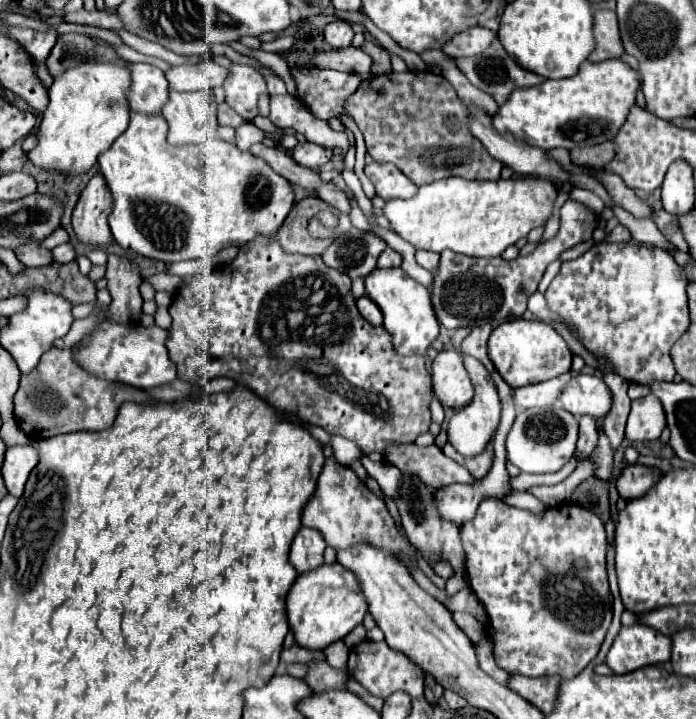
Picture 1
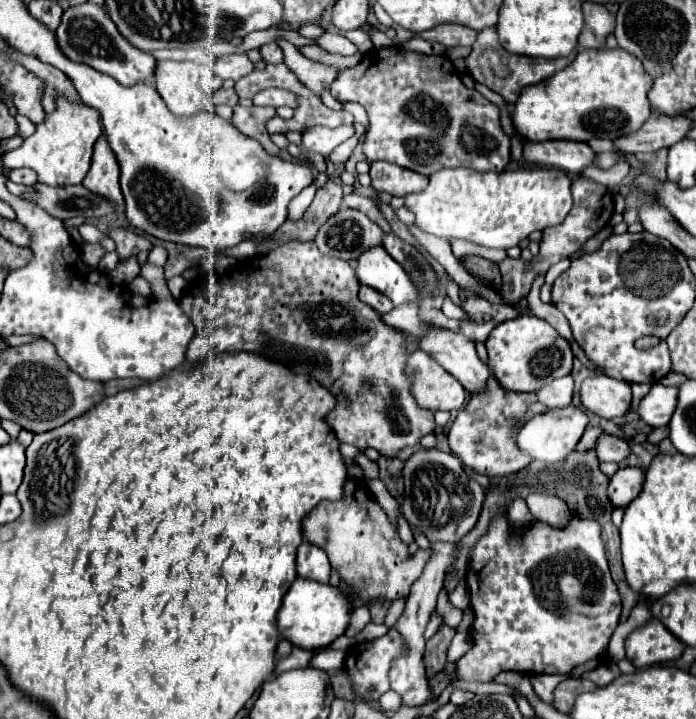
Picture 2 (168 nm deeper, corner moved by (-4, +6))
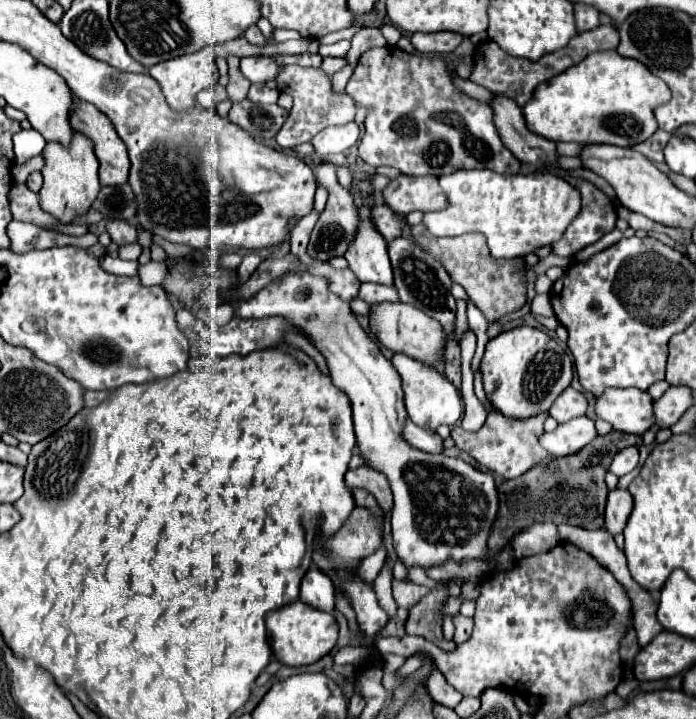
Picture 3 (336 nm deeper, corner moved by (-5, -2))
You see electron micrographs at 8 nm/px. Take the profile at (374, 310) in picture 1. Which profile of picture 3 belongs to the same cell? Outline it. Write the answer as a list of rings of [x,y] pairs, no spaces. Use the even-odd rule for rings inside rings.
[[[362,283],[360,285],[360,299],[364,299],[368,305],[376,305],[382,301],[398,301],[398,293],[396,289],[390,285],[380,285],[380,283]]]

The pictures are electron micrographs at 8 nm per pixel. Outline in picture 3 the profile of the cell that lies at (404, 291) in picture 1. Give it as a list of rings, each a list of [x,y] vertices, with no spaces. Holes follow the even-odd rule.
[[[360,189],[360,197],[364,203],[360,203],[360,225],[358,235],[354,237],[354,243],[350,243],[346,251],[346,259],[350,269],[360,281],[374,281],[382,285],[392,285],[392,267],[386,251],[386,239],[374,231],[374,223],[370,223],[370,207],[366,201],[370,199],[372,191]]]

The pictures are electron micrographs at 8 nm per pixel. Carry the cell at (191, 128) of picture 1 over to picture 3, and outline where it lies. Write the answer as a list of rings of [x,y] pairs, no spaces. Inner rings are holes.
[[[204,47],[202,51],[162,61],[162,63],[150,67],[150,75],[160,83],[168,105],[174,111],[186,111],[186,109],[196,105],[196,95],[202,89],[206,89],[206,87],[210,87],[210,85],[214,85],[218,81],[218,67],[216,67],[214,49],[212,47]]]

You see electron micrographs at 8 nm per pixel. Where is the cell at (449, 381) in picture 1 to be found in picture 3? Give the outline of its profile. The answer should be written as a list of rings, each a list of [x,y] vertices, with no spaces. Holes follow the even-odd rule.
[[[402,353],[392,355],[392,365],[402,379],[408,417],[418,427],[426,427],[426,429],[436,431],[440,425],[452,427],[458,423],[464,407],[462,407],[460,393],[456,391],[456,387],[448,379],[444,379],[434,367],[426,367],[426,363],[418,363],[418,359],[410,359],[408,355],[402,355]]]

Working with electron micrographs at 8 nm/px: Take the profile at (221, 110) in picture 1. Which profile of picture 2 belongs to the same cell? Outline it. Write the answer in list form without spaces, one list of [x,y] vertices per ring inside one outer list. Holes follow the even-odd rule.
[[[219,89],[211,95],[213,103],[215,105],[229,105],[229,107],[235,107],[237,105],[237,95],[233,89]]]

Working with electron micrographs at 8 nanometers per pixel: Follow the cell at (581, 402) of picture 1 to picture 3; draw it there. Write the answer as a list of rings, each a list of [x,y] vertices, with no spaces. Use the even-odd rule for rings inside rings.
[[[606,389],[596,401],[596,415],[616,431],[644,435],[654,425],[654,399],[648,391]]]

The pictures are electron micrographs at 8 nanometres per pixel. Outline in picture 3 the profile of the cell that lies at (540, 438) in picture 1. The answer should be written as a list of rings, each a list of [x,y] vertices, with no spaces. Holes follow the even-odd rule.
[[[582,415],[558,425],[552,433],[544,433],[540,443],[552,457],[564,457],[586,447],[596,435],[594,421]]]

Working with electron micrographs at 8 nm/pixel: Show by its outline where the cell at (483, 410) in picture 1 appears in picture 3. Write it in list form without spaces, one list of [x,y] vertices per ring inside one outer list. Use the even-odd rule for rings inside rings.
[[[398,301],[398,303],[382,303],[378,307],[370,307],[368,321],[370,321],[370,331],[390,351],[402,351],[402,353],[412,355],[414,359],[418,359],[418,361],[422,361],[422,363],[426,363],[430,367],[436,361],[440,361],[438,351],[440,351],[442,341],[444,341],[442,327],[440,327],[440,323],[436,319],[428,317],[420,309],[410,307],[410,305],[402,303],[402,301]]]

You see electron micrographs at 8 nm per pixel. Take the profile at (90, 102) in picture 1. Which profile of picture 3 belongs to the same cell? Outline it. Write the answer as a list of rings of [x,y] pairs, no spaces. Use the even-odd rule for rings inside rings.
[[[76,133],[70,147],[62,147],[60,143],[48,143],[42,155],[46,159],[46,165],[42,167],[44,185],[40,189],[40,207],[56,217],[60,223],[72,223],[76,217],[86,215],[102,187],[98,181],[98,159],[94,155],[90,139],[82,133]]]

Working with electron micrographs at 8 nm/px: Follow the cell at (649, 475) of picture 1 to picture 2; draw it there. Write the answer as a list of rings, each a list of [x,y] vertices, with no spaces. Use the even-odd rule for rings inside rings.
[[[623,467],[619,469],[609,483],[609,499],[613,507],[627,507],[633,501],[645,483],[645,473],[639,467]]]

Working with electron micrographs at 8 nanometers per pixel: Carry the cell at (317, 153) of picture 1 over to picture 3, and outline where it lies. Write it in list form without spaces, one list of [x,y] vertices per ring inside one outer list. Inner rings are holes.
[[[346,123],[342,127],[326,127],[322,129],[314,139],[314,149],[318,155],[326,157],[332,153],[348,151],[352,145],[356,145],[360,135],[360,129],[356,123]]]

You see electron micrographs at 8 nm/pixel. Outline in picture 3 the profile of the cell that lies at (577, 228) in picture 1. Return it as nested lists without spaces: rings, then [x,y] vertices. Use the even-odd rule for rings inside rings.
[[[576,179],[576,187],[582,195],[582,211],[570,223],[562,239],[552,245],[552,251],[562,257],[572,257],[580,249],[596,243],[602,235],[616,227],[618,219],[612,201],[598,187],[584,179]]]

